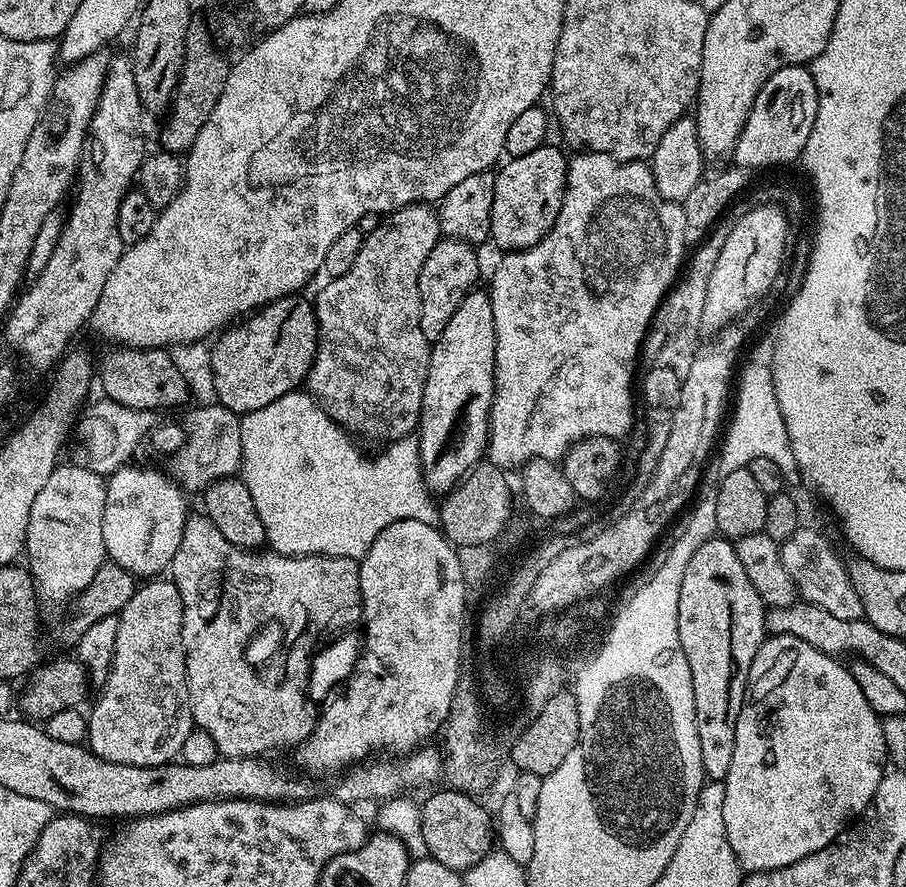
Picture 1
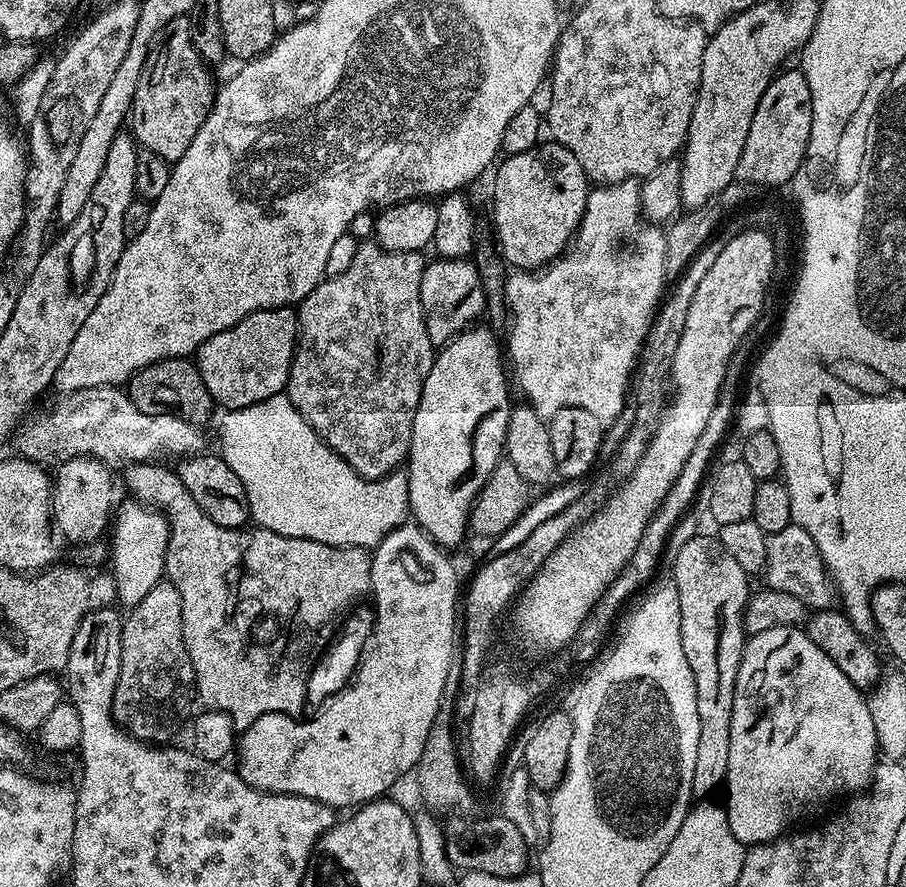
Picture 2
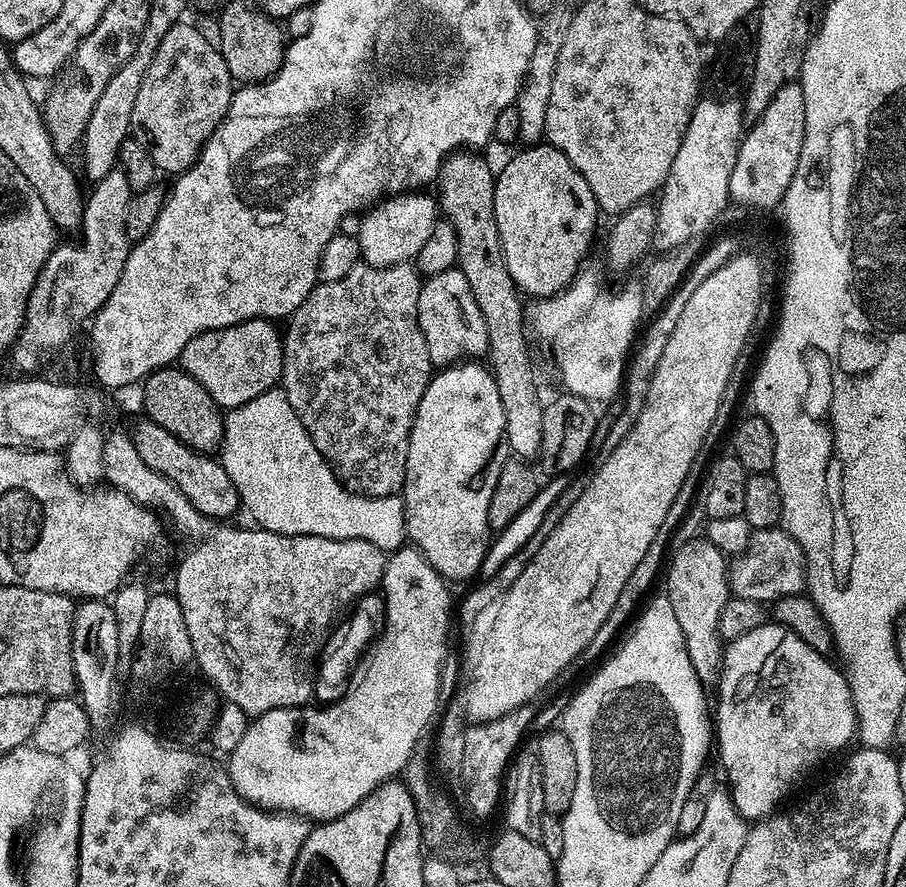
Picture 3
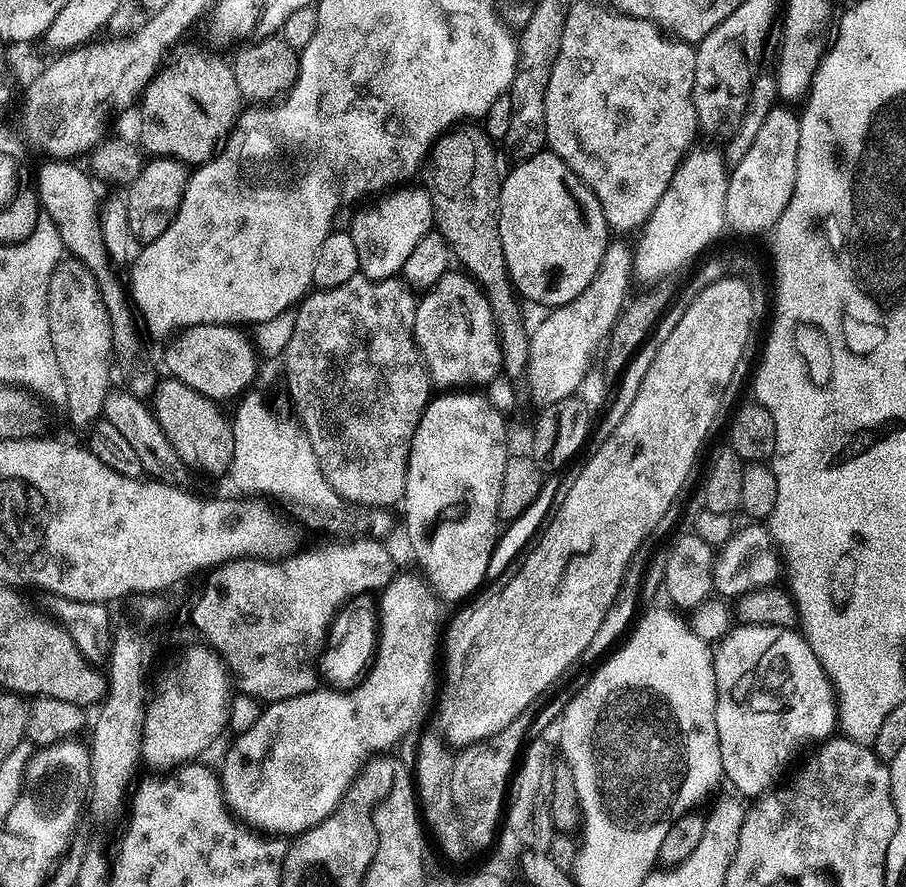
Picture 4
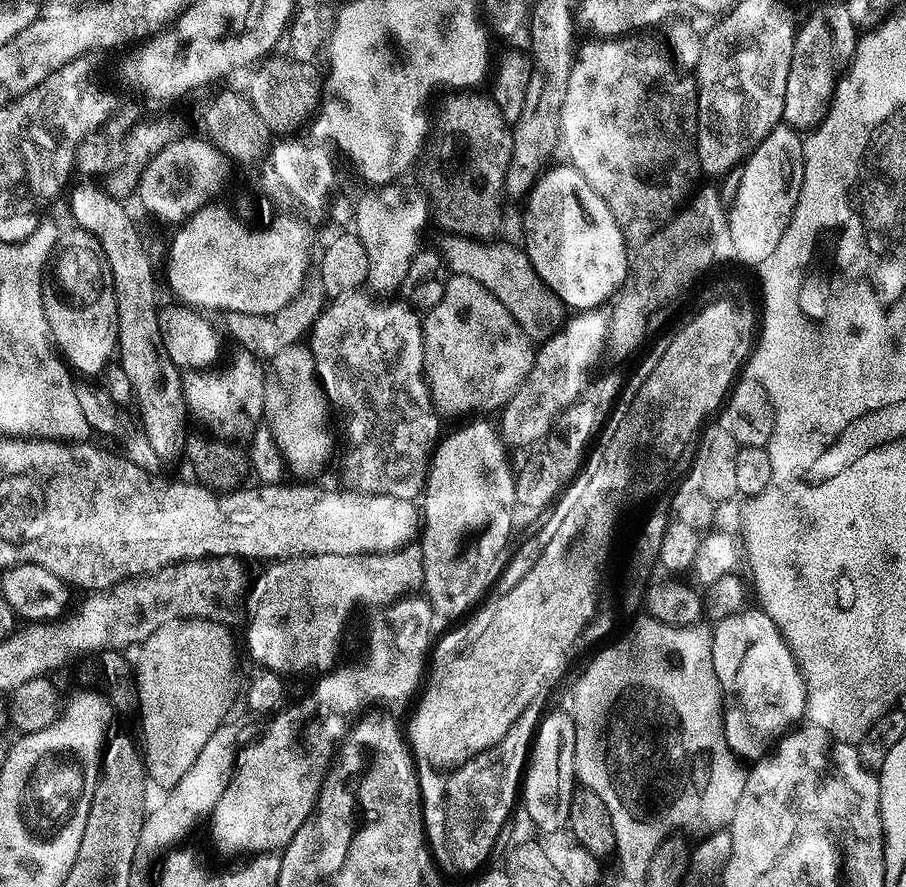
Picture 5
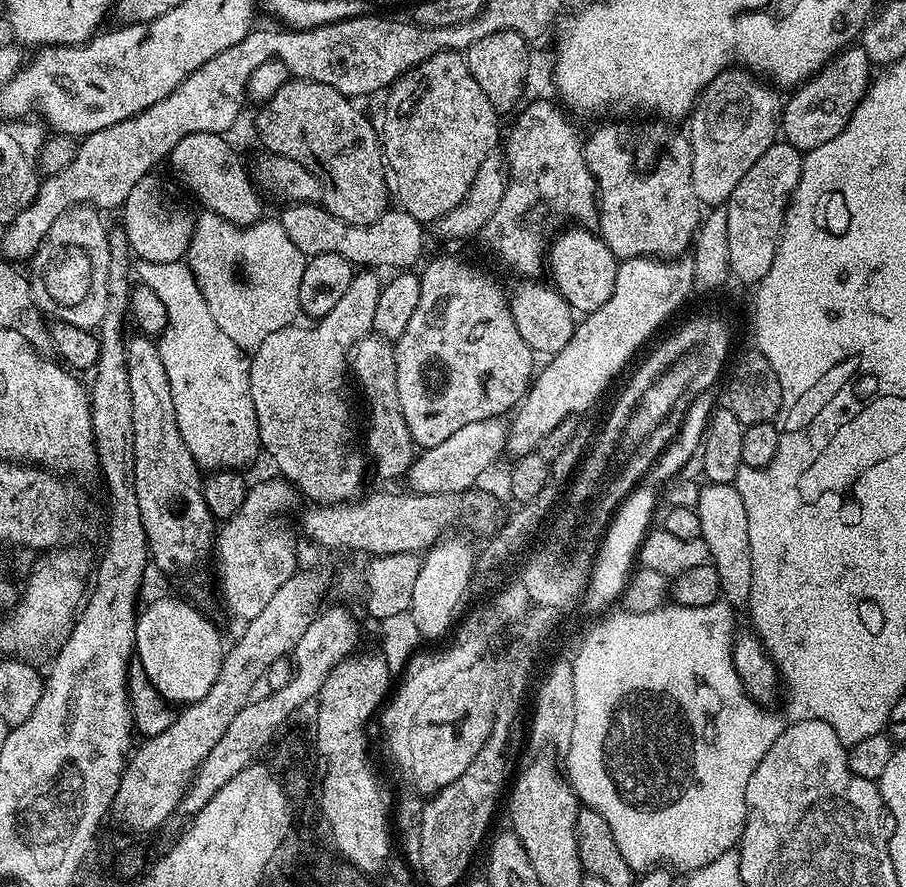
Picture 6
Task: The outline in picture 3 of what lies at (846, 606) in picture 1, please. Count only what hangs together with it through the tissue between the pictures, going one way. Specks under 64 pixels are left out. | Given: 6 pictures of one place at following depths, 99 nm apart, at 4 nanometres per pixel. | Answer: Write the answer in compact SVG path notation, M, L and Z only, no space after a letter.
M783 527L757 528L746 551L731 561L728 586L733 597L761 602L775 602L784 596L801 595L807 587L805 552Z

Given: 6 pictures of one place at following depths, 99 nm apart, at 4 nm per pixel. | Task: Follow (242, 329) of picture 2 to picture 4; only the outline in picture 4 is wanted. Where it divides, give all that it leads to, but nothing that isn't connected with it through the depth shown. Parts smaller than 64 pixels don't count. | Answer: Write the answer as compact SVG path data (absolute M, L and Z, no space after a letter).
M199 324L183 329L164 352L167 375L217 402L239 397L253 387L258 361L252 342L240 332L239 327L230 324Z

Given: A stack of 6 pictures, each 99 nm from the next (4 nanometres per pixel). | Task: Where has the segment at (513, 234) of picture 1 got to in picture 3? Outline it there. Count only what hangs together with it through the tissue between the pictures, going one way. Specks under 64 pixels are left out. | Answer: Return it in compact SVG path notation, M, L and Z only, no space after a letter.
M541 142L538 144L534 144L528 147L525 147L523 149L525 152L520 152L517 154L516 157L513 158L512 161L509 162L508 165L505 166L504 169L499 170L498 175L495 177L495 184L493 186L494 188L494 218L496 220L528 220L528 224L520 224L520 228L516 228L516 236L520 236L520 240L524 240L524 244L520 244L520 248L516 248L516 244L512 244L512 248L508 248L507 254L504 255L506 266L509 267L509 272L516 272L516 279L513 281L514 283L517 282L517 280L520 280L520 283L518 283L516 286L518 287L519 291L522 293L525 288L536 288L536 292L547 292L549 296L555 296L556 293L560 292L561 289L567 288L569 284L571 284L572 280L576 276L576 273L581 271L582 265L585 263L583 262L584 259L588 256L588 251L592 248L592 239L596 236L596 216L598 217L598 209L596 207L596 199L594 198L594 194L590 190L590 186L586 182L586 178L582 178L582 174L578 174L576 172L576 169L573 168L572 163L570 162L570 158L566 158L566 154L562 154L562 150L558 150L553 144L549 144L547 142Z

